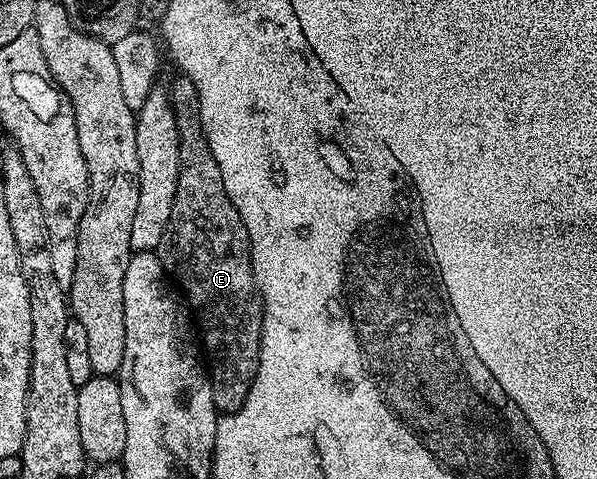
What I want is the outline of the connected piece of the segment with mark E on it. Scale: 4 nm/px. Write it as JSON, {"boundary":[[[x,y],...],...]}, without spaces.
{"boundary":[[[178,75],[174,82],[169,82],[168,88],[172,111],[176,115],[176,131],[180,135],[180,175],[176,183],[176,199],[172,203],[172,219],[168,219],[164,239],[156,252],[162,261],[162,268],[172,275],[173,280],[174,277],[178,280],[177,288],[186,292],[185,300],[196,318],[196,325],[200,330],[200,345],[208,362],[214,405],[219,414],[232,415],[237,409],[241,409],[244,399],[248,399],[252,383],[258,378],[262,350],[263,294],[258,292],[258,284],[254,281],[248,231],[232,199],[228,199],[228,191],[224,191],[220,167],[208,147],[208,139],[200,119],[200,95],[196,95],[196,83],[192,83],[192,79],[184,75]]]}

